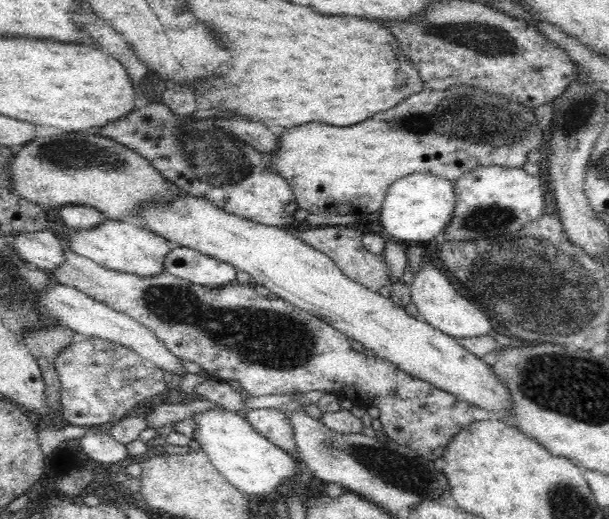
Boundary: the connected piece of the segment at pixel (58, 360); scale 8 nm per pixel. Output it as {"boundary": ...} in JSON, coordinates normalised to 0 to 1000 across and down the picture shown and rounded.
{"boundary":[[[126,651],[113,669],[90,690],[90,717],[99,736],[99,798],[110,817],[144,819],[159,825],[161,821],[179,821],[192,809],[202,807],[209,792],[222,786],[236,769],[246,767],[271,753],[284,753],[294,746],[287,736],[276,742],[269,734],[269,717],[258,709],[253,699],[225,684],[222,676],[209,669],[195,667],[179,657],[161,651]]]}

